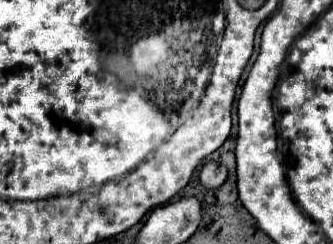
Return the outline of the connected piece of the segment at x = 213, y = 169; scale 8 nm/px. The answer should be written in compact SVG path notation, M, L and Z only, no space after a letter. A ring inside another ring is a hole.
M207 161L199 171L199 179L201 179L201 185L215 189L227 179L227 167L217 161Z

